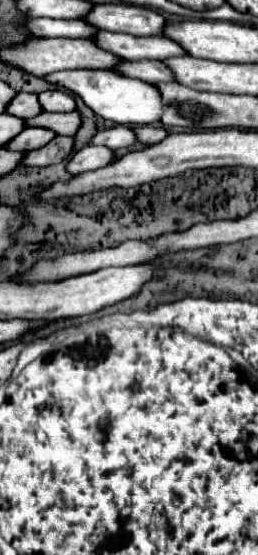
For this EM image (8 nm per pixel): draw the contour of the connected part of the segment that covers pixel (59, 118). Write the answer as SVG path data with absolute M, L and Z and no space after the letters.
M77 110L73 112L43 112L35 118L27 120L27 126L43 126L53 130L55 134L63 136L75 136L81 128L81 114Z

